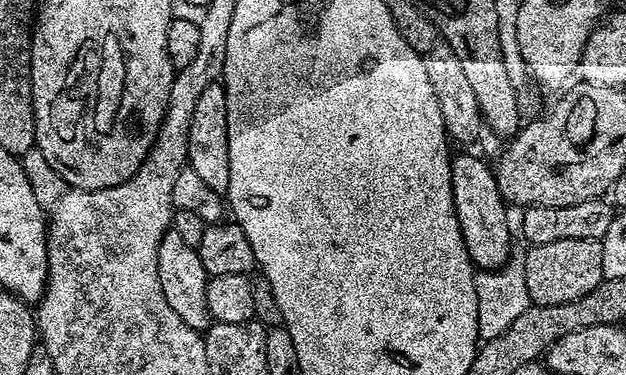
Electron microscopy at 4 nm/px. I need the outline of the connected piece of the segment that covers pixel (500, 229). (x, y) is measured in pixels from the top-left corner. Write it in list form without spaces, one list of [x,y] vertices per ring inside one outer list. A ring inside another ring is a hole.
[[[456,153],[452,156],[454,205],[458,225],[462,229],[462,237],[466,241],[466,249],[470,253],[473,264],[481,271],[494,271],[508,263],[512,255],[510,254],[512,235],[508,232],[509,208],[498,189],[496,172],[490,166],[489,160],[479,154],[476,155]]]

